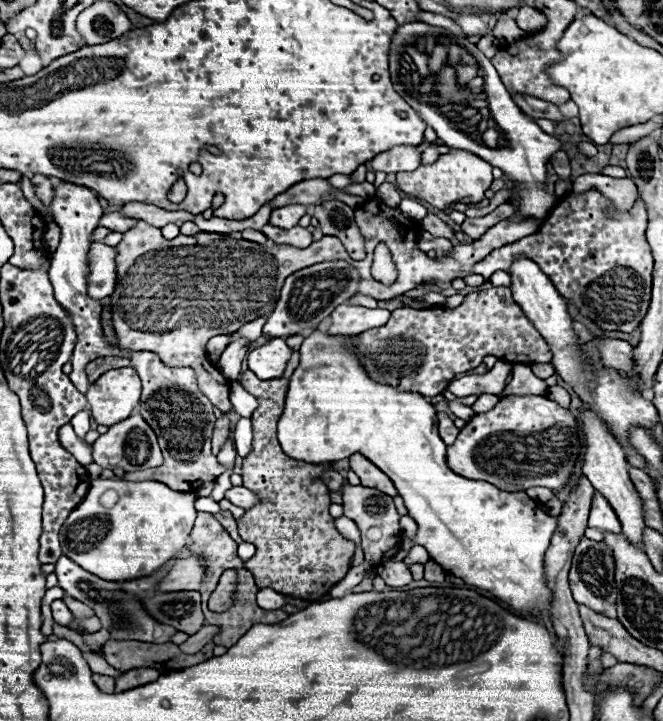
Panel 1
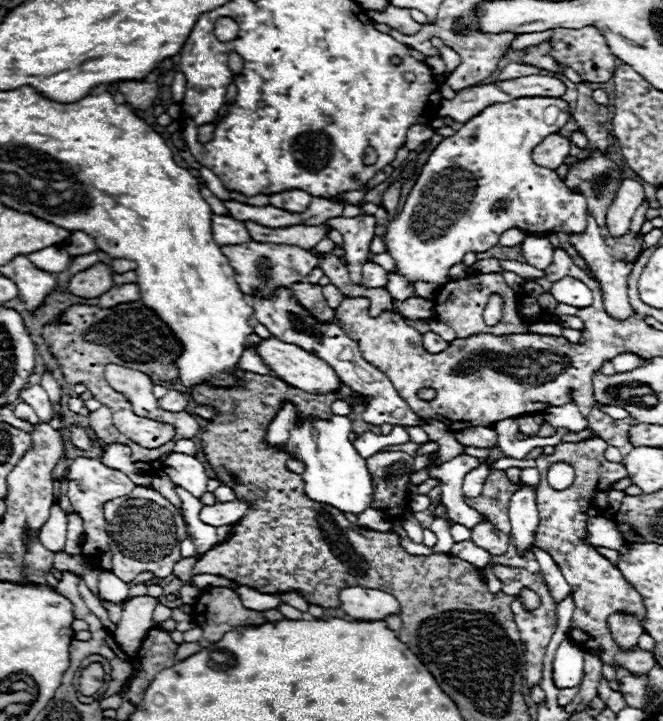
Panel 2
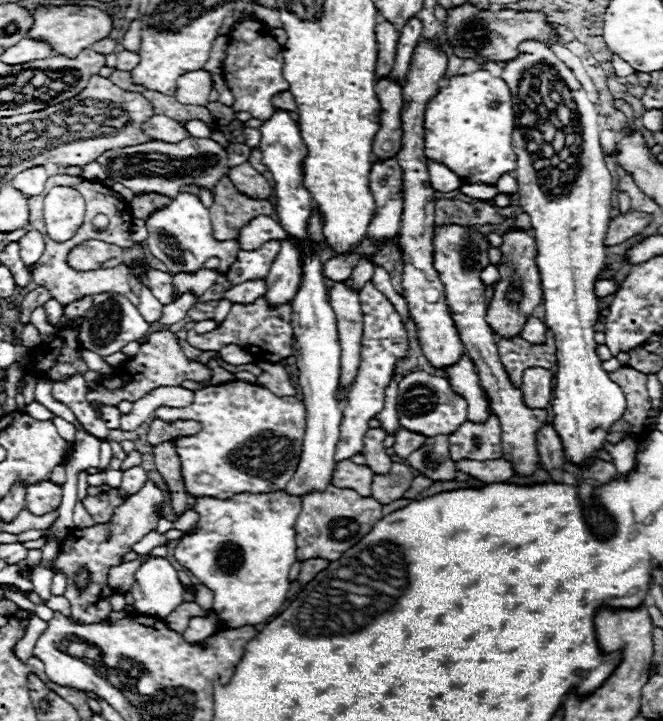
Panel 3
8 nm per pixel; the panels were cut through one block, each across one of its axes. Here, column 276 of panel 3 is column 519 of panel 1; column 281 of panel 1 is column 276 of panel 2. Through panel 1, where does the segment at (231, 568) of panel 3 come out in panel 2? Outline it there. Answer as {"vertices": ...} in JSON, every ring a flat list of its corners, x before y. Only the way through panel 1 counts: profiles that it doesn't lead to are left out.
{"vertices":[[286,404,266,435,266,444,286,450,296,460,306,462,306,472,302,474,306,486,306,496,330,504,342,512,360,514,372,504,372,476,366,468,366,460,354,450,348,442,348,432,352,430,352,420,346,416,333,415,330,420,306,422,300,428,292,428,294,422,294,406]]}

